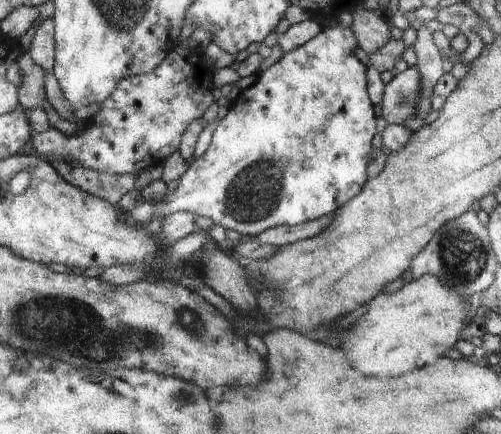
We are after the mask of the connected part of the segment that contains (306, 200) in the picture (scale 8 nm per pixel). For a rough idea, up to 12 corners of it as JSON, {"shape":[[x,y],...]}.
{"shape":[[337,21],[242,90],[132,223],[330,215],[378,131]]}

